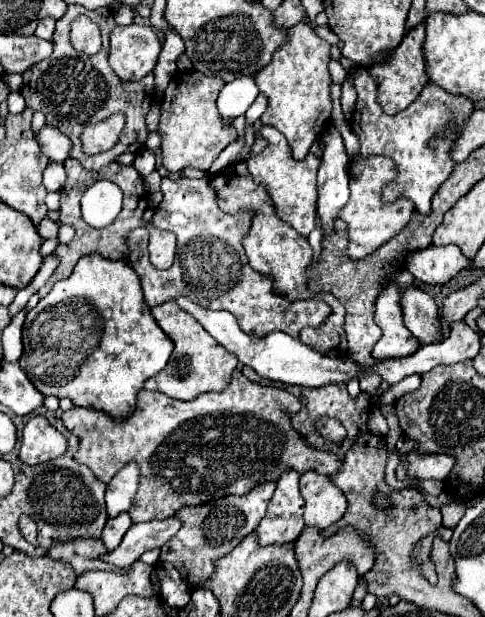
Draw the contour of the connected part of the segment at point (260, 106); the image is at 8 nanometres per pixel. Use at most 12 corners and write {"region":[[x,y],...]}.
{"region":[[260,93],[245,113],[246,126],[258,120],[268,105]]}

